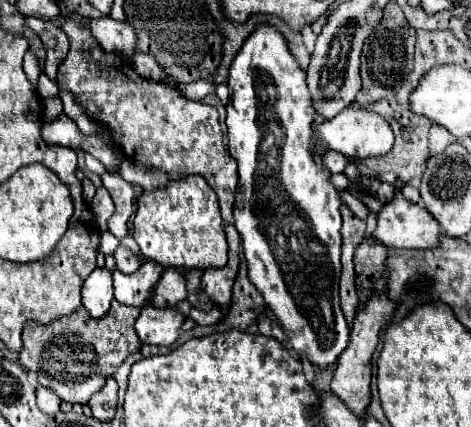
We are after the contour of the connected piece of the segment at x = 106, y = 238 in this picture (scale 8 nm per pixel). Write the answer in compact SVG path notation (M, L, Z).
M102 232L102 236L100 236L100 252L102 254L114 254L114 250L118 248L118 240L110 234L110 232Z

